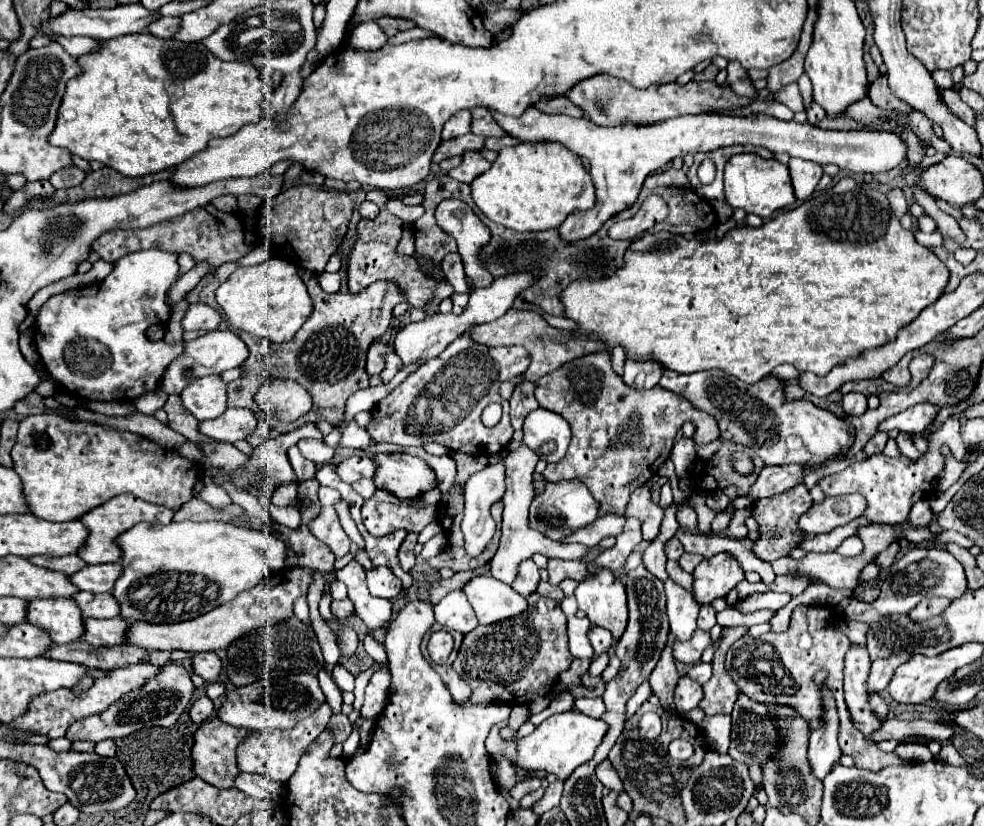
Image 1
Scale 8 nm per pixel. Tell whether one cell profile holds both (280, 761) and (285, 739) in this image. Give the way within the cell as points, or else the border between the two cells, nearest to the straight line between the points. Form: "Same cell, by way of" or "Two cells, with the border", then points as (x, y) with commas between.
Same cell, by way of (285, 750)

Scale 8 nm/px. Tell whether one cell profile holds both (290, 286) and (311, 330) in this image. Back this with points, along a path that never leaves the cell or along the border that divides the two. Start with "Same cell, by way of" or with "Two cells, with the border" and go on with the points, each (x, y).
Two cells, with the border (294, 339), (299, 328), (305, 324), (313, 311), (311, 297), (305, 283), (301, 280), (300, 275), (298, 275), (298, 268)

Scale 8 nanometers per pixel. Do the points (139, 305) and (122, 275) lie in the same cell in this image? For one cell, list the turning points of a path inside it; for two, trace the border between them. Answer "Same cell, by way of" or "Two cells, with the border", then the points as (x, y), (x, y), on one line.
Same cell, by way of (128, 292)

